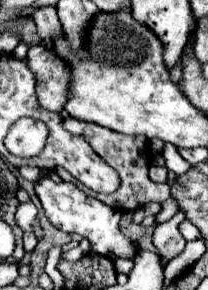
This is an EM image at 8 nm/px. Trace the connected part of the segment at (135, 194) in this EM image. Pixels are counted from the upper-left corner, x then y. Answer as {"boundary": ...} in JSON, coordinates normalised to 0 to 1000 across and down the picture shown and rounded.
{"boundary":[[[322,400],[313,407],[313,441],[341,462],[380,462],[399,469],[438,510],[572,600],[582,614],[582,641],[543,662],[543,669],[447,669],[457,683],[495,690],[514,710],[534,717],[572,717],[572,724],[659,724],[716,697],[793,697],[813,683],[813,634],[745,634],[716,607],[716,490],[697,469],[601,469],[582,455],[543,455],[524,441],[495,441],[476,428],[447,421],[399,421],[370,407]]]}

